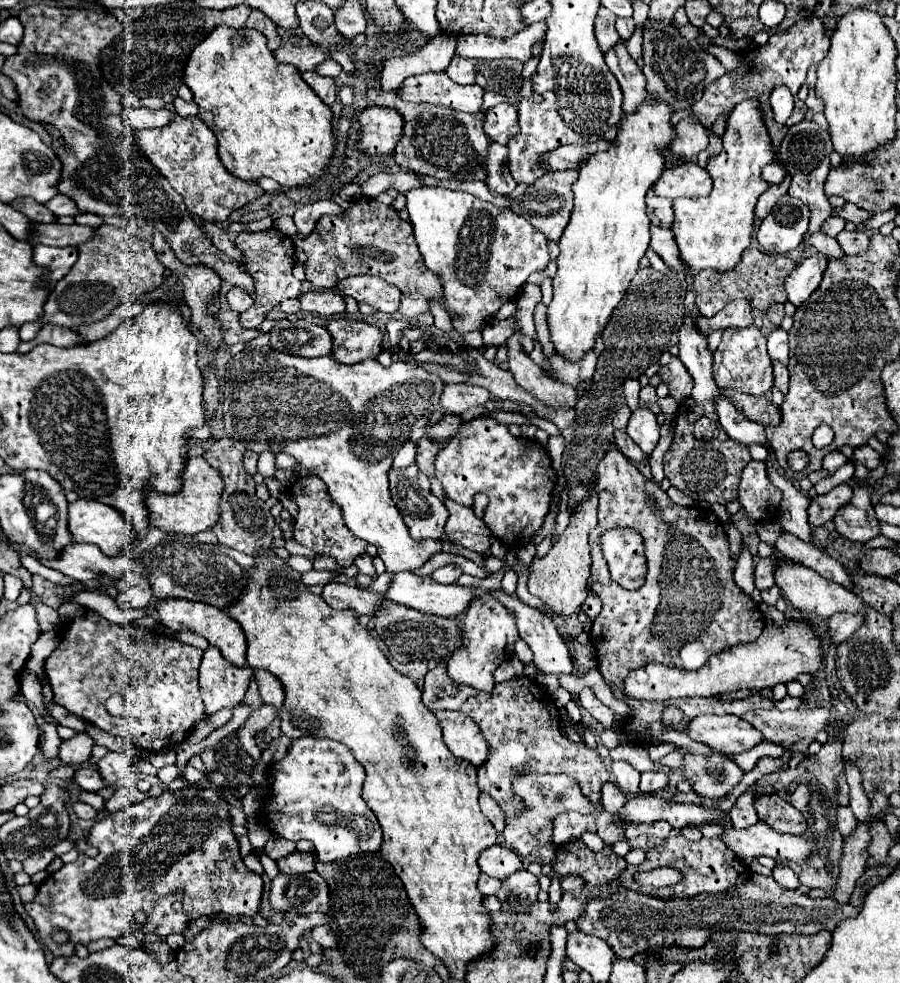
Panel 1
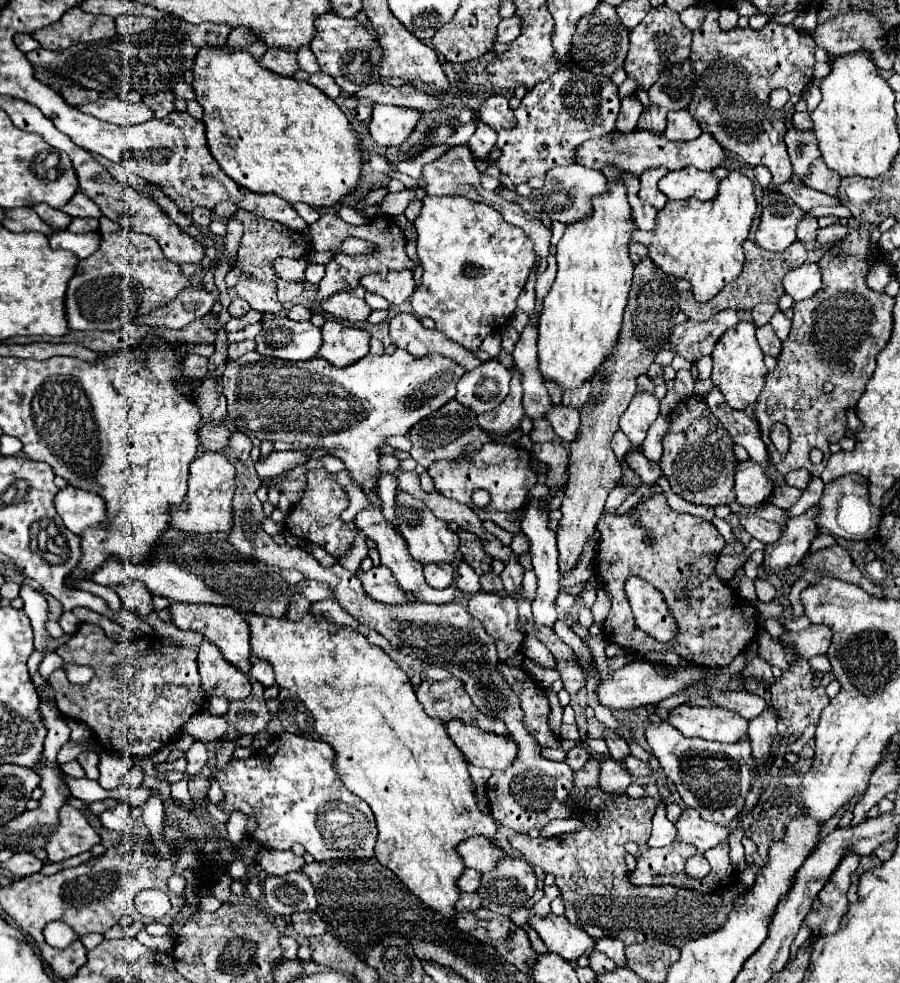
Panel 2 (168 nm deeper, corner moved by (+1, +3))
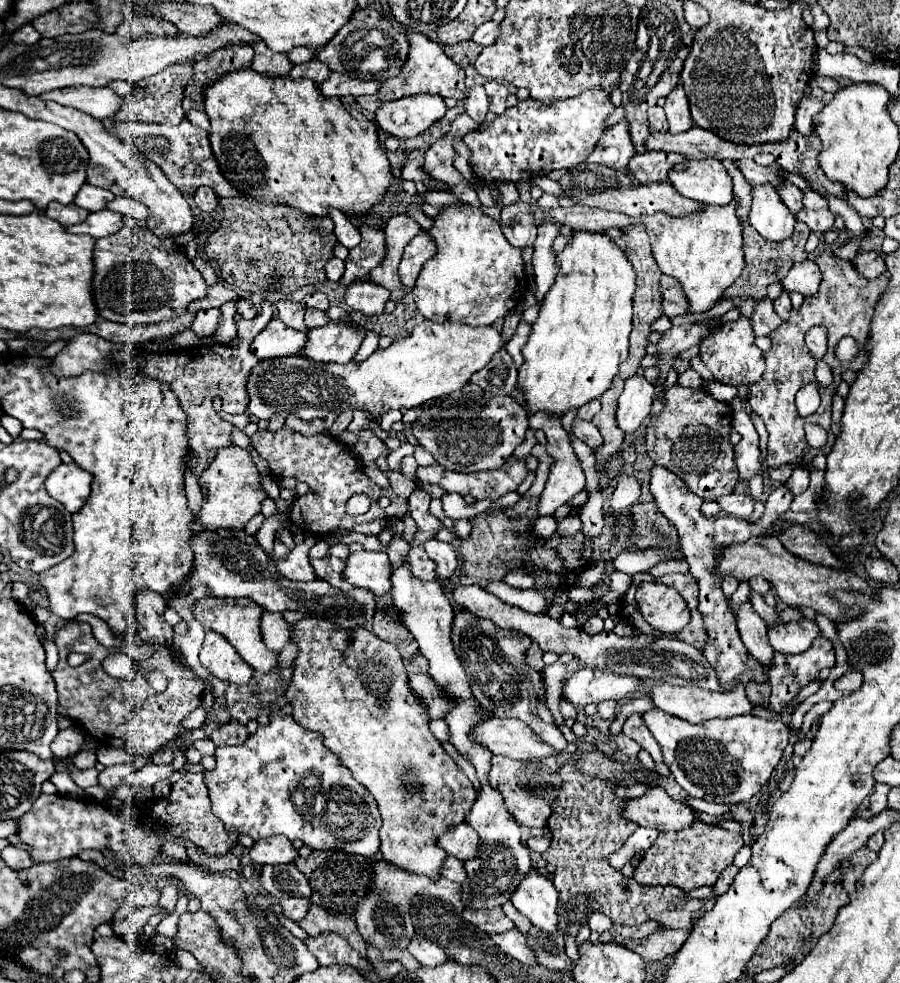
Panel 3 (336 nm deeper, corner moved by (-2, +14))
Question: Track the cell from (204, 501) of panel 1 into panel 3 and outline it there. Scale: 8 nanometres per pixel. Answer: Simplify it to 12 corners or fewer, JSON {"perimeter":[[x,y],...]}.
{"perimeter":[[221,448],[199,522],[243,530],[267,492],[247,450]]}

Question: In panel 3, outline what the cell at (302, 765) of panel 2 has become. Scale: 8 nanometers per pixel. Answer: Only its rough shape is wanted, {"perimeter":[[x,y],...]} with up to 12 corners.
{"perimeter":[[273,712],[205,772],[253,840],[373,856],[381,816],[319,734]]}

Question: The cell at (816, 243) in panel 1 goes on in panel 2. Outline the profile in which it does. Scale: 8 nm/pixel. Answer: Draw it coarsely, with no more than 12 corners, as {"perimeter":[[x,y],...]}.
{"perimeter":[[804,219],[798,241],[814,247],[818,229],[816,219]]}

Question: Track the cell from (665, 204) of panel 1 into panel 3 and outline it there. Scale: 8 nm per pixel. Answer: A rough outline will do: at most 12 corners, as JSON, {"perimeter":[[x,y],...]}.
{"perimeter":[[667,152],[635,154],[629,172],[641,184],[667,180],[683,156]]}

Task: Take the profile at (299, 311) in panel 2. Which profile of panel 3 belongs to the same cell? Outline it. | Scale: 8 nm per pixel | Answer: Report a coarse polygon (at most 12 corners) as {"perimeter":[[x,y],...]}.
{"perimeter":[[305,310],[307,328],[329,322],[327,312]]}

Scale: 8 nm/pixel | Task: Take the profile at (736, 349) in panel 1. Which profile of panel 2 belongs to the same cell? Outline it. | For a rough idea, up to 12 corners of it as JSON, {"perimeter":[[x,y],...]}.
{"perimeter":[[754,325],[730,327],[712,351],[712,381],[734,409],[766,385]]}

